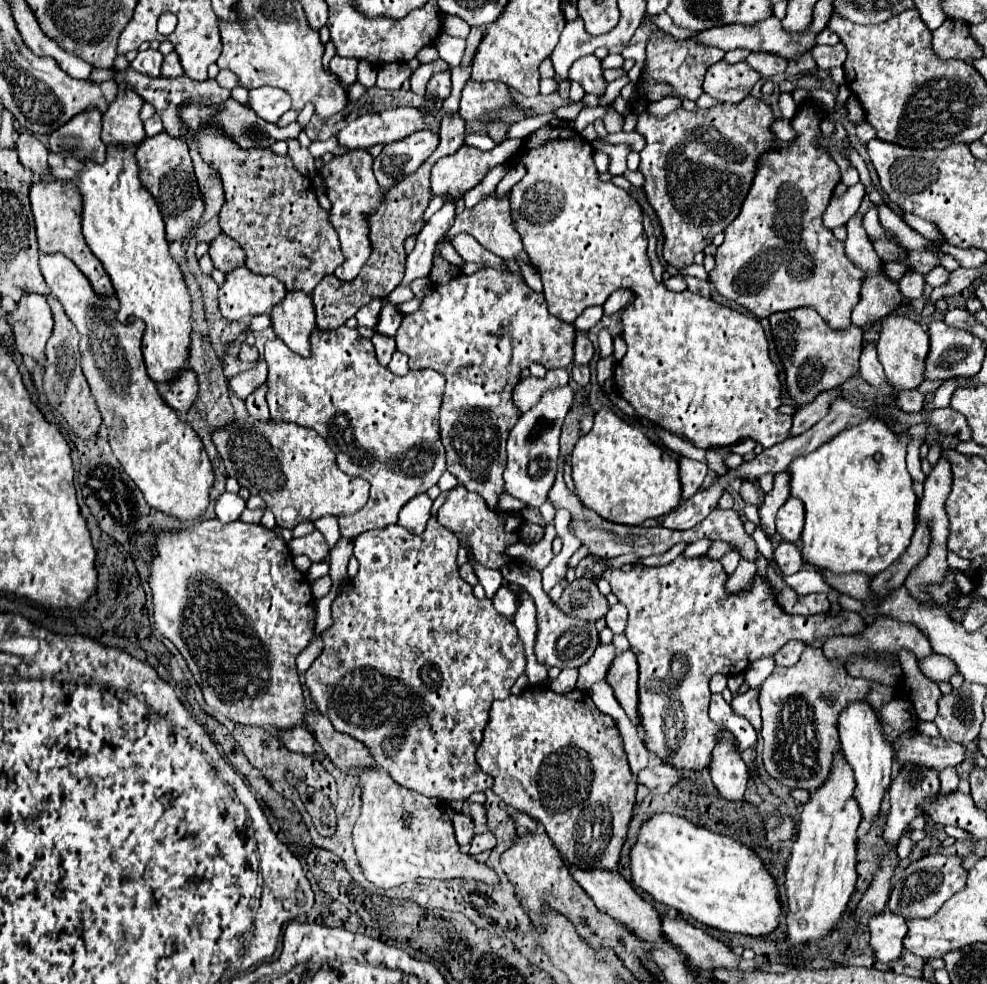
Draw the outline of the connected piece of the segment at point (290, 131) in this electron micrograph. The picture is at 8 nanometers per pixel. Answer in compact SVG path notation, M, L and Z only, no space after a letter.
M228 98L228 102L224 102L224 110L216 114L216 124L242 150L270 148L270 144L278 140L288 140L290 136L298 138L298 134L303 130L298 122L292 122L286 128L268 124L262 118L258 118L248 106L242 106L234 98Z

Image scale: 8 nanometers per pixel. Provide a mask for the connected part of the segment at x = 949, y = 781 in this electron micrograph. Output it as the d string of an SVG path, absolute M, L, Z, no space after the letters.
M946 768L944 772L940 772L940 782L942 782L942 790L940 790L942 798L956 792L958 790L958 774L956 774L956 770Z

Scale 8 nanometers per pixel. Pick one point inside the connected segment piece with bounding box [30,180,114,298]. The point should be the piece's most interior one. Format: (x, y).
(56, 204)

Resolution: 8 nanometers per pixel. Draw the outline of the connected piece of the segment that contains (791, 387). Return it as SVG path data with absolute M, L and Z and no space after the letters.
M796 308L772 314L770 328L786 372L788 396L798 408L812 402L820 392L844 384L858 372L858 358L862 352L860 326L850 326L848 330L832 330L814 308Z

